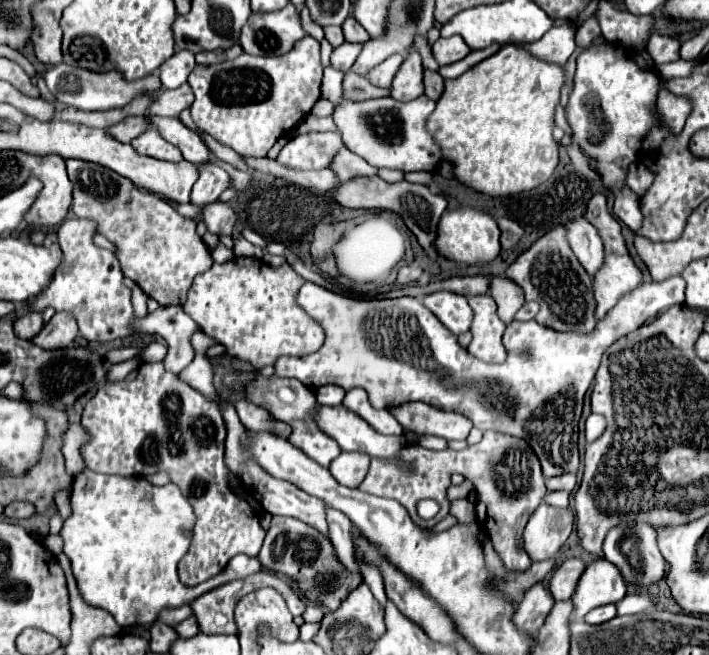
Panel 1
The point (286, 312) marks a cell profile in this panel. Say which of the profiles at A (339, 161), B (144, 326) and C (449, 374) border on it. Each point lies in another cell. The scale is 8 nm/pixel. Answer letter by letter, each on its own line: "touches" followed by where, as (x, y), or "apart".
A: apart
B: touches (190, 317)
C: touches (313, 320)

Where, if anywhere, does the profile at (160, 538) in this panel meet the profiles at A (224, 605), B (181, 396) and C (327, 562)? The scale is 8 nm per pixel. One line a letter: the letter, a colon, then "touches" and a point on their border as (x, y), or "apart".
A: touches (224, 584)
B: touches (190, 542)
C: touches (260, 562)

